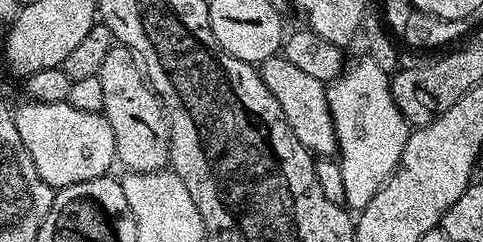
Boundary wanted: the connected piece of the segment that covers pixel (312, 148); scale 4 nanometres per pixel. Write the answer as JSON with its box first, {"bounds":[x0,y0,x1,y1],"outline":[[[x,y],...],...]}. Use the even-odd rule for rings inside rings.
{"bounds":[260,55,338,159],"outline":[[[284,55],[264,59],[260,62],[260,72],[268,91],[276,95],[276,103],[280,103],[280,111],[284,111],[284,119],[288,119],[288,127],[292,127],[292,135],[300,139],[300,143],[311,155],[322,159],[333,158],[338,152],[338,140],[324,82],[313,75],[307,75],[305,71],[300,71],[300,67],[288,63]]]}

